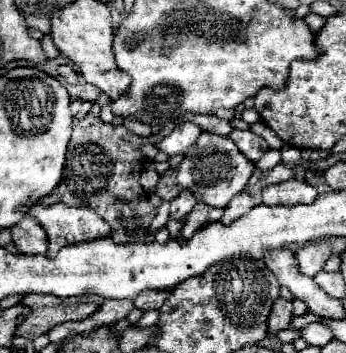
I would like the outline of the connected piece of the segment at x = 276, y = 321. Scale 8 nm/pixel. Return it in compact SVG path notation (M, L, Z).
M278 298L278 302L274 302L274 310L270 312L270 322L268 322L268 332L270 336L274 336L280 330L290 328L294 314L292 314L292 302Z

